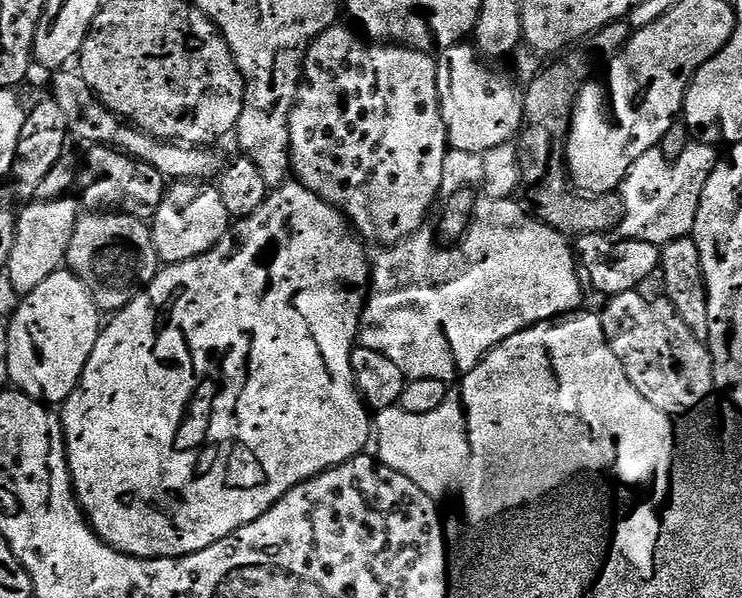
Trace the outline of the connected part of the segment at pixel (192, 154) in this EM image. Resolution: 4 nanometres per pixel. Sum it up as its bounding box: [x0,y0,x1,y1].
[51,70,222,182]

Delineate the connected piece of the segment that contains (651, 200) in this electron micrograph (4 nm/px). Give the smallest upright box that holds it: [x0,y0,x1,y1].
[618,143,718,246]

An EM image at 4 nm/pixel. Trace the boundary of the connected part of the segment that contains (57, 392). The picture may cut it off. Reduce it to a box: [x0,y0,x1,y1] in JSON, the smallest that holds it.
[8,270,102,406]

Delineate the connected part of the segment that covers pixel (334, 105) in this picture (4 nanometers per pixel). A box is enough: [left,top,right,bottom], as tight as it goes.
[287,22,450,246]

